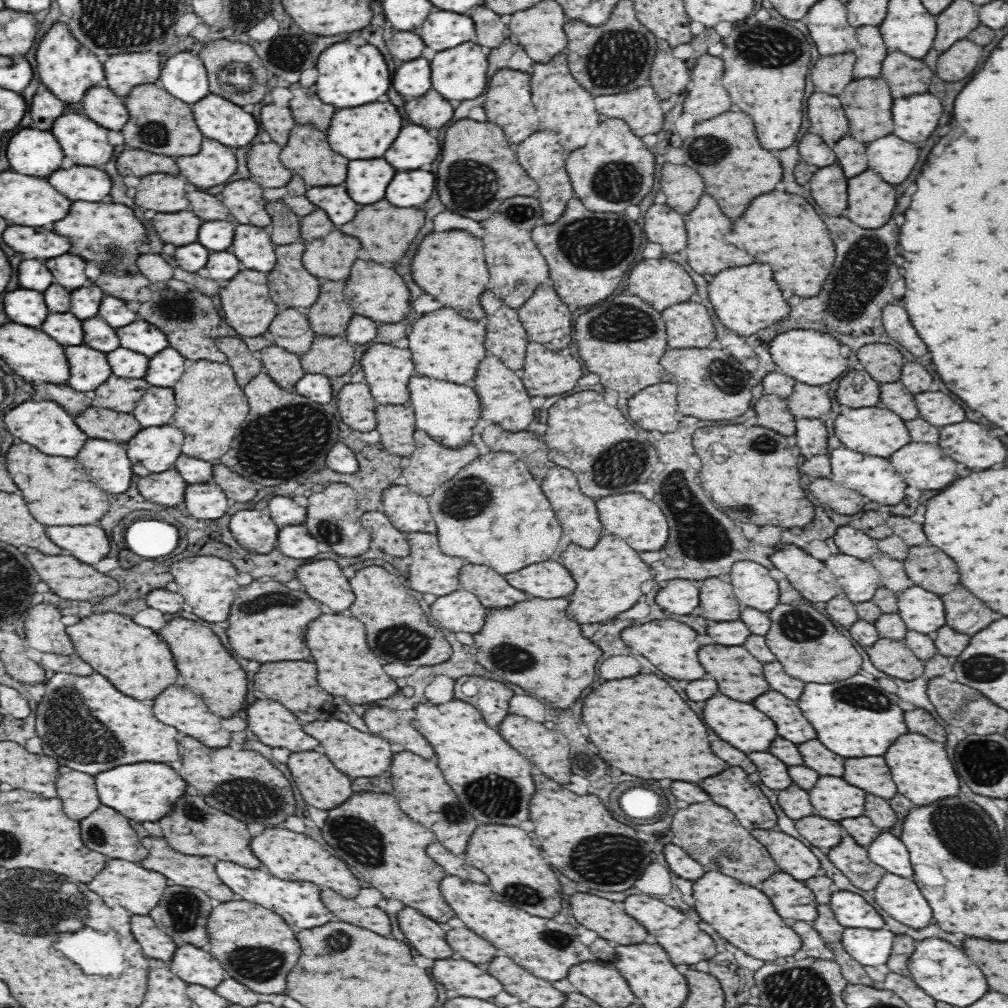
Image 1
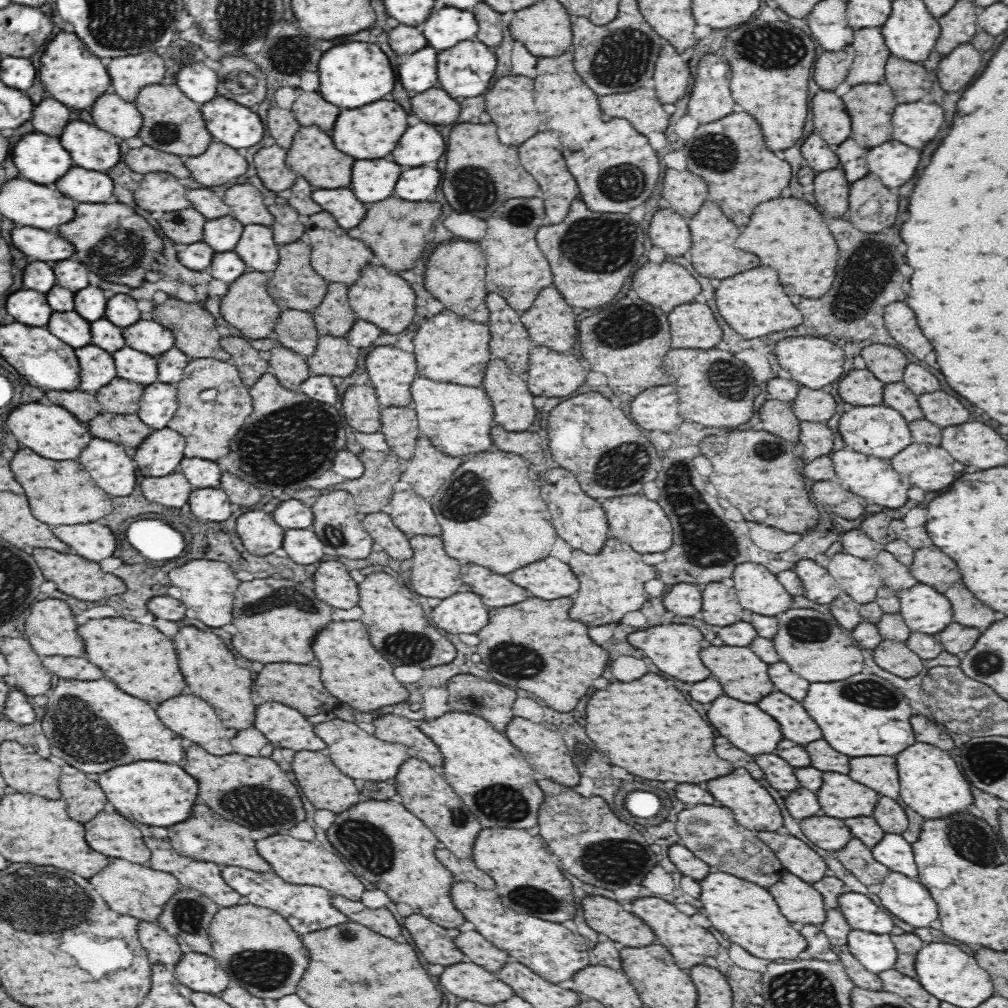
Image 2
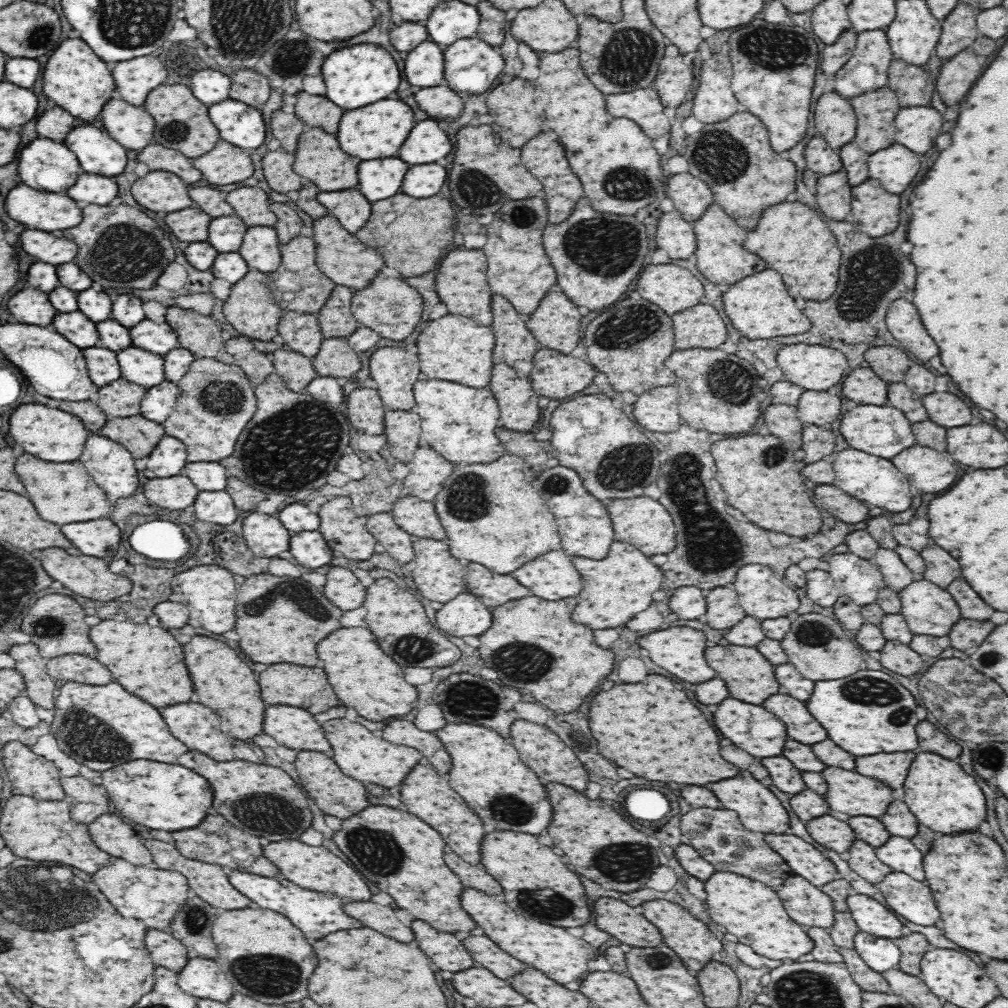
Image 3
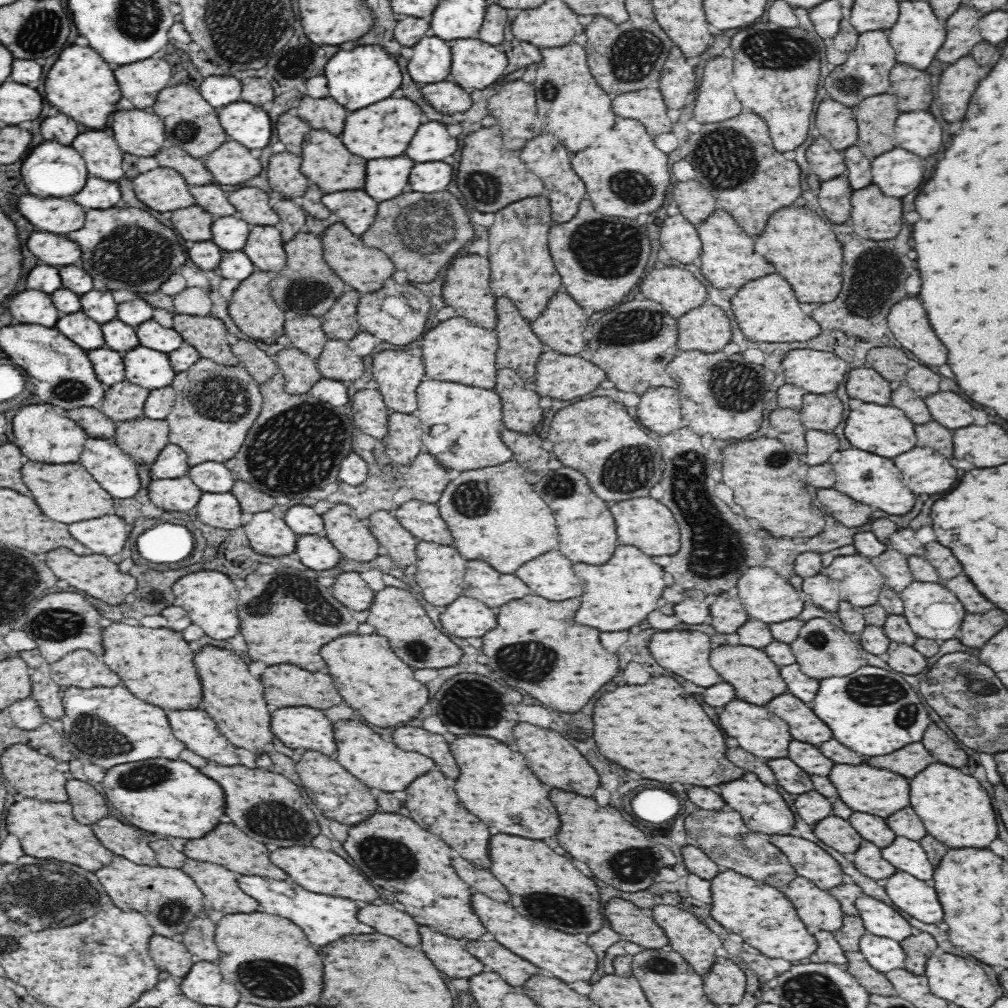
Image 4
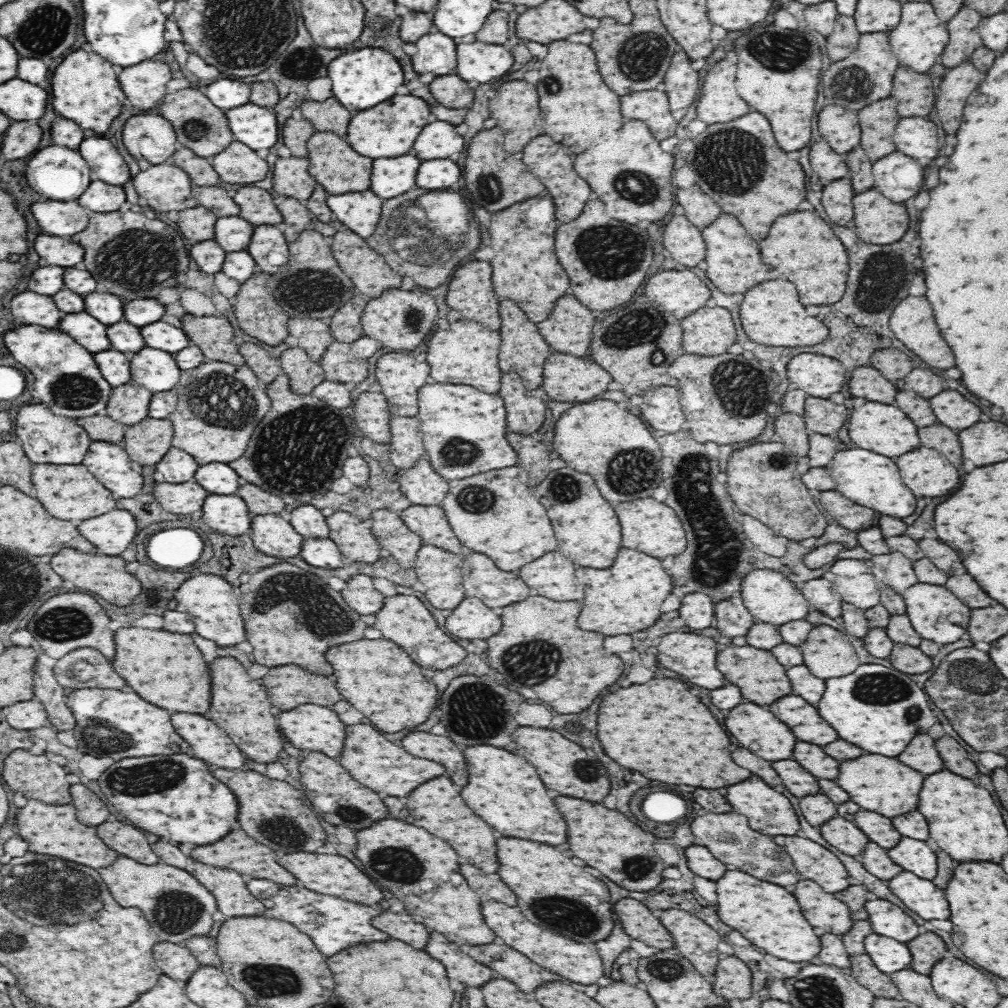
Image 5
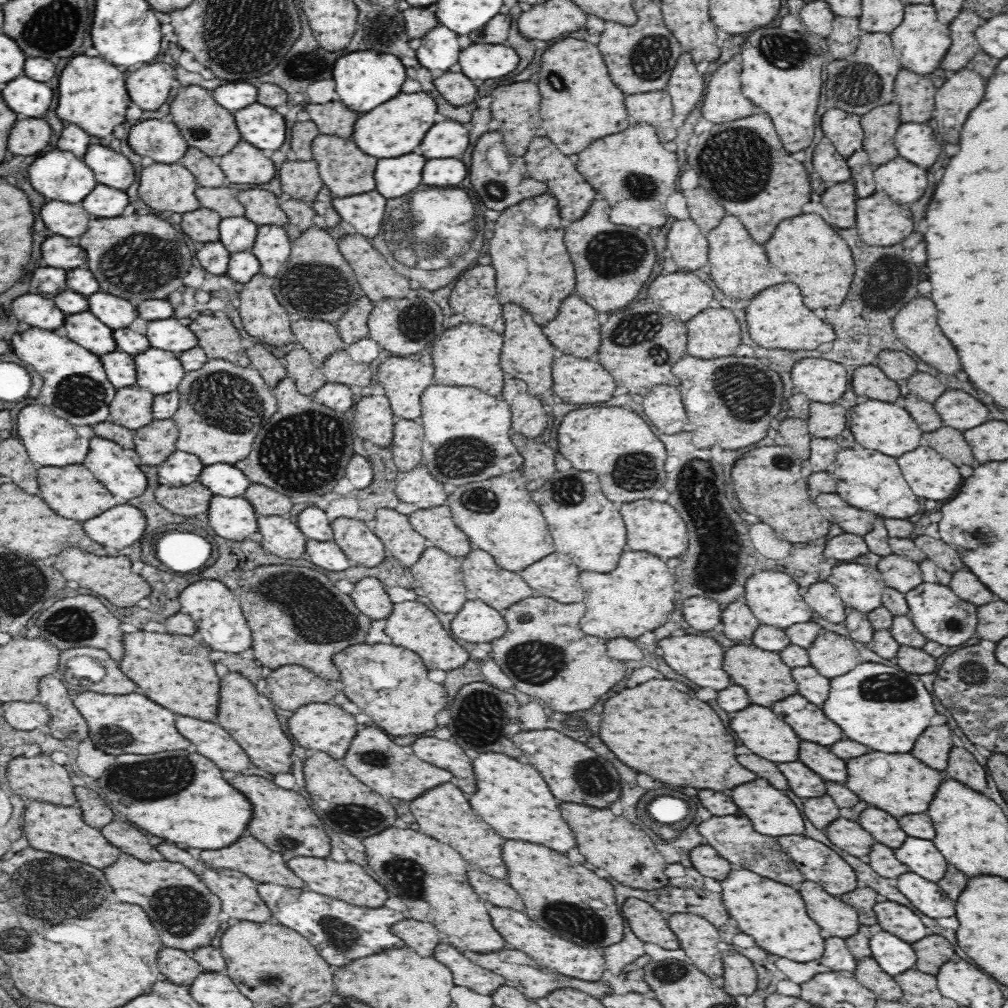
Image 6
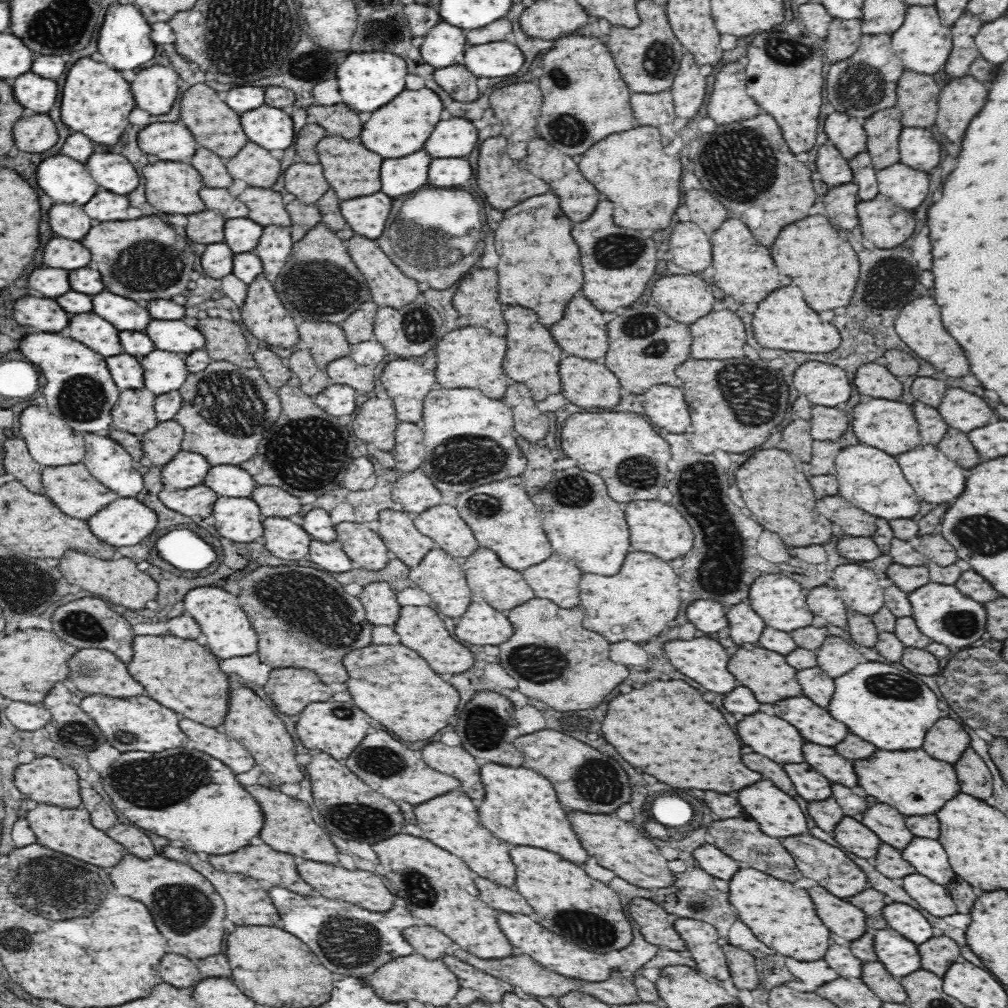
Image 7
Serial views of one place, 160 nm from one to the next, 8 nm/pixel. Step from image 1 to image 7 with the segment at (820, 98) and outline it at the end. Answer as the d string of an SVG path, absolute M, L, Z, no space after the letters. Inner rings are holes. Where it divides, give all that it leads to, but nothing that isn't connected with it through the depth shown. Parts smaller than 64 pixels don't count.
M834 112L826 118L824 130L844 158L852 158L867 150L863 122L864 119L846 116L840 112Z

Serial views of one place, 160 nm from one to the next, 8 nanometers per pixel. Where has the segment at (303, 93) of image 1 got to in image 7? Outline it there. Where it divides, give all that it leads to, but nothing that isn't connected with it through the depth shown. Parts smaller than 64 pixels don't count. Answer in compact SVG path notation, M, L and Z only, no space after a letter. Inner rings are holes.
M334 104L334 106L316 106L311 105L307 109L307 115L314 116L316 124L324 126L328 134L334 136L346 136L356 138L362 130L360 116L350 110L346 104Z

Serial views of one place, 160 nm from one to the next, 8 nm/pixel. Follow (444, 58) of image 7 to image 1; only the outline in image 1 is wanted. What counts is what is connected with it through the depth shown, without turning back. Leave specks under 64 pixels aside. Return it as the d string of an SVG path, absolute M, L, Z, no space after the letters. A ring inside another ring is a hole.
M418 58L418 60L402 64L396 70L392 84L394 84L396 92L400 92L402 96L414 96L416 98L416 96L426 94L432 88L432 84L430 84L430 62L424 58Z

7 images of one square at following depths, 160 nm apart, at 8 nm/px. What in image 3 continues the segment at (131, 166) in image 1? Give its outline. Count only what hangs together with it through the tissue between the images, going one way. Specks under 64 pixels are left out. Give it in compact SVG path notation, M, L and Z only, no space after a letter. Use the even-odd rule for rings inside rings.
M150 144L137 151L137 162L144 162L150 170L166 170L178 174L184 182L198 182L202 174L194 168L192 160L178 150L161 144Z

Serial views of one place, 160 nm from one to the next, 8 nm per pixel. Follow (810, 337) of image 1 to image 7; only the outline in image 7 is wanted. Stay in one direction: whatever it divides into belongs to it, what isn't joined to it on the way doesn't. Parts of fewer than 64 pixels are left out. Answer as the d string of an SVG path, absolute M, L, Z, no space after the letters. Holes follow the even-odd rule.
M816 360L798 366L793 383L813 405L838 406L848 402L852 394L848 374L842 367Z

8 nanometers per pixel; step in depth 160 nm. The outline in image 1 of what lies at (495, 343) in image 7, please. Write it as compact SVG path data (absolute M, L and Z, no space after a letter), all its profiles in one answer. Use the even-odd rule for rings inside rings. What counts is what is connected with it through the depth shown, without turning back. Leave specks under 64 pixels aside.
M438 308L434 312L424 314L420 320L414 322L412 332L408 334L416 372L420 376L442 378L456 384L466 384L474 380L478 364L486 356L484 334L486 328L480 322L466 320L452 308Z

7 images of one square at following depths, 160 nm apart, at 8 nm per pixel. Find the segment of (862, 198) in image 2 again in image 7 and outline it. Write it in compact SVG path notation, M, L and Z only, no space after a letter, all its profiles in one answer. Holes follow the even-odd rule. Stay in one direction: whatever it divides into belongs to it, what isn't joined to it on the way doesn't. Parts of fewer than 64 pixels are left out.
M878 194L874 200L858 204L858 218L864 238L876 248L896 248L914 234L916 220L886 196Z

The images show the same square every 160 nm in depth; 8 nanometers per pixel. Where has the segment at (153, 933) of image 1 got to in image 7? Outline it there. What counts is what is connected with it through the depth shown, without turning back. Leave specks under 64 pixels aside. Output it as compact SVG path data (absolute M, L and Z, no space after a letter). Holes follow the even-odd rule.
M166 954L162 958L158 972L164 982L172 986L194 986L201 980L199 968L193 963L193 960L187 956L178 956L178 954Z

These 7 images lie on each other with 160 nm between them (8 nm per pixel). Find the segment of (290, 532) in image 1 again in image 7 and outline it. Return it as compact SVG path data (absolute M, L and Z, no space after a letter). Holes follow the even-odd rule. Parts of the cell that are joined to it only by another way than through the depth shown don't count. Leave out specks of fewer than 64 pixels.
M311 539L309 555L306 562L314 562L316 568L328 572L348 572L351 569L351 560L345 554L342 544L334 542L320 542Z

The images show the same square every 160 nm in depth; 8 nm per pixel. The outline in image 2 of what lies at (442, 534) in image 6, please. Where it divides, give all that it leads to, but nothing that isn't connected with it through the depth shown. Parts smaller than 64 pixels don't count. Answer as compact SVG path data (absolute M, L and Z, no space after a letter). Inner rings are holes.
M412 488L393 492L390 498L388 514L402 533L407 536L440 536L442 530L429 500L416 494Z

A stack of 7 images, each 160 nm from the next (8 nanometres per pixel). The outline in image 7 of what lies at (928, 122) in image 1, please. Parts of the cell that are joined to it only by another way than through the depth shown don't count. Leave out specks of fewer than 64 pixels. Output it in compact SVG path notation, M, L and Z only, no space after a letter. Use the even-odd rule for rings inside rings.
M903 127L899 142L899 157L902 164L918 170L930 170L938 164L940 144L934 140L930 130Z

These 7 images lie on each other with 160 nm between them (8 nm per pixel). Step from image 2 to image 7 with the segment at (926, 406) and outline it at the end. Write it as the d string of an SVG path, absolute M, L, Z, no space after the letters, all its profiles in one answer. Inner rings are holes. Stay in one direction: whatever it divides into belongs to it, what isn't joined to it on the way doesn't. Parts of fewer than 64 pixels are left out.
M950 388L938 410L952 428L958 428L962 432L980 428L992 418L992 410L982 398L960 388Z

